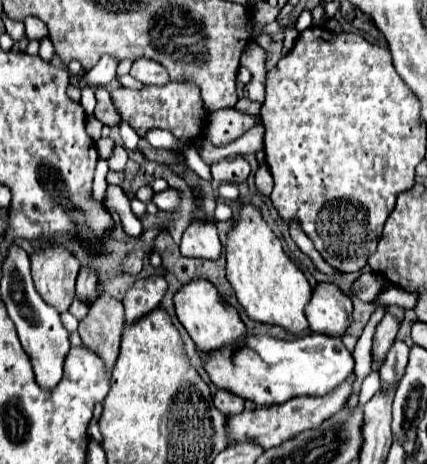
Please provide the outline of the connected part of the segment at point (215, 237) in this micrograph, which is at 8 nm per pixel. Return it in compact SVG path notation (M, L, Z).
M191 222L183 232L181 254L189 258L215 260L221 256L221 240L217 228L207 222Z

